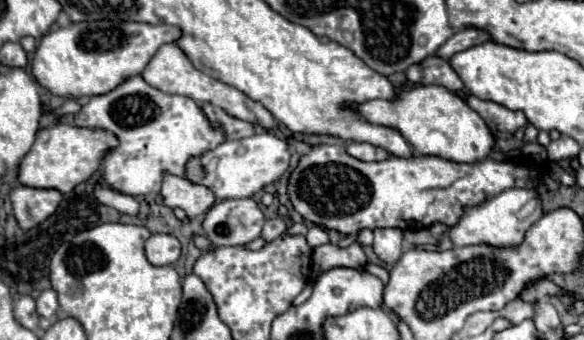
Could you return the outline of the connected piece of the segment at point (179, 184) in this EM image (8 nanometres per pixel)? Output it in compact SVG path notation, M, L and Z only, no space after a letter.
M166 173L162 181L160 195L168 207L182 207L190 219L200 213L206 213L216 203L216 197L208 187L192 181L188 183L186 179L174 177L170 173Z

